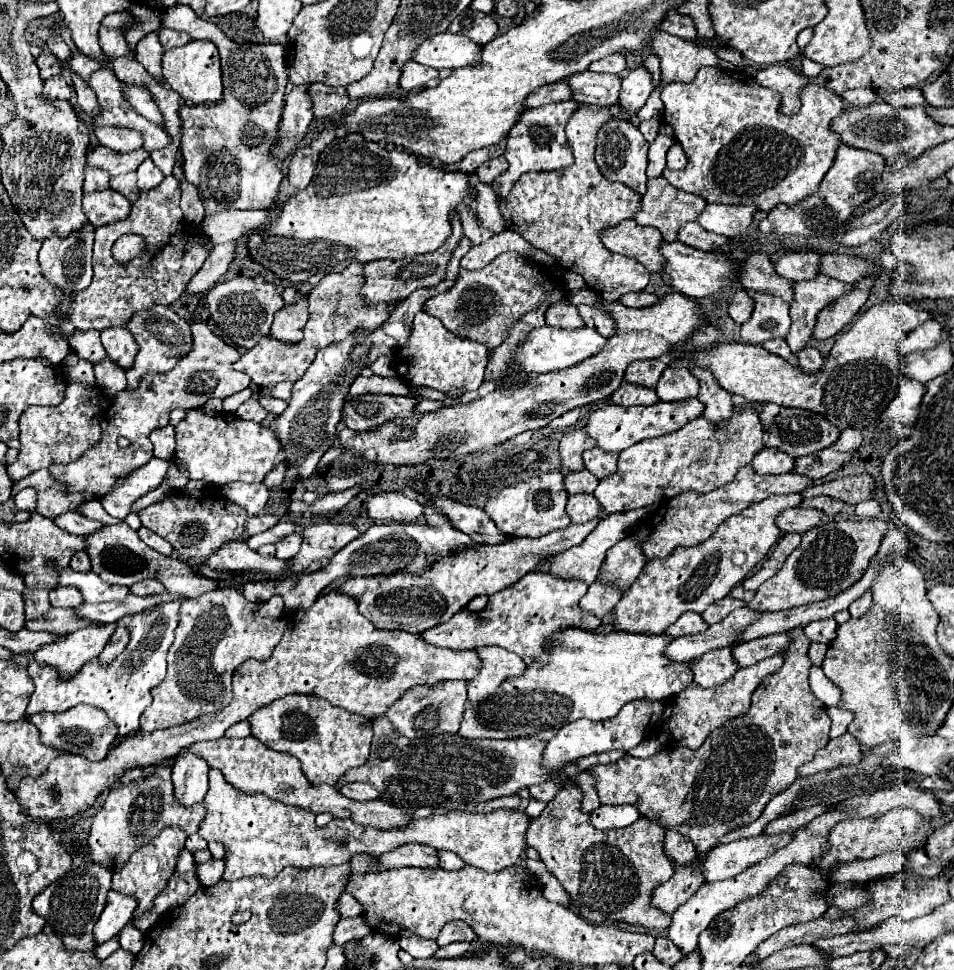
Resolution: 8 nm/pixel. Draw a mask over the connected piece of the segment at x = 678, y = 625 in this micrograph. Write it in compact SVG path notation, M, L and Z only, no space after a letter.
M684 613L674 625L670 625L666 629L666 635L670 637L682 637L682 635L692 635L692 633L702 633L708 625L704 623L704 619L698 613Z

